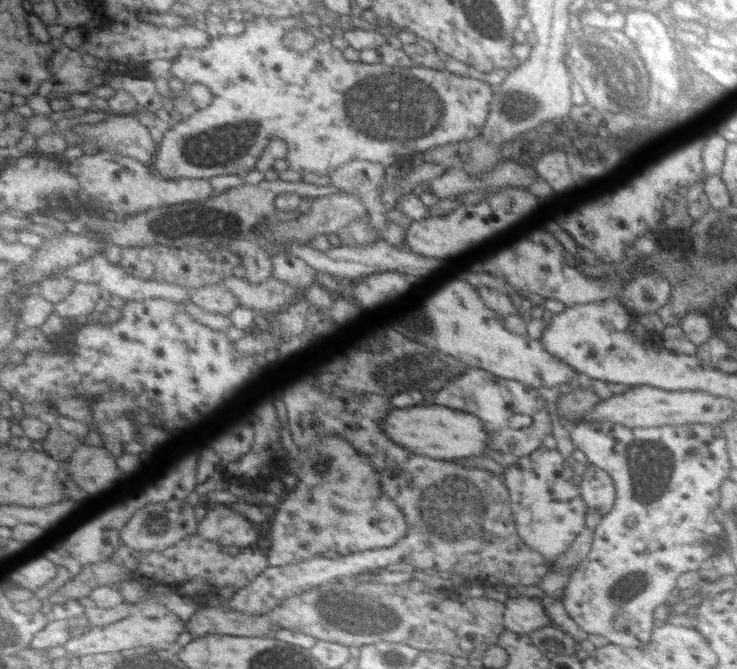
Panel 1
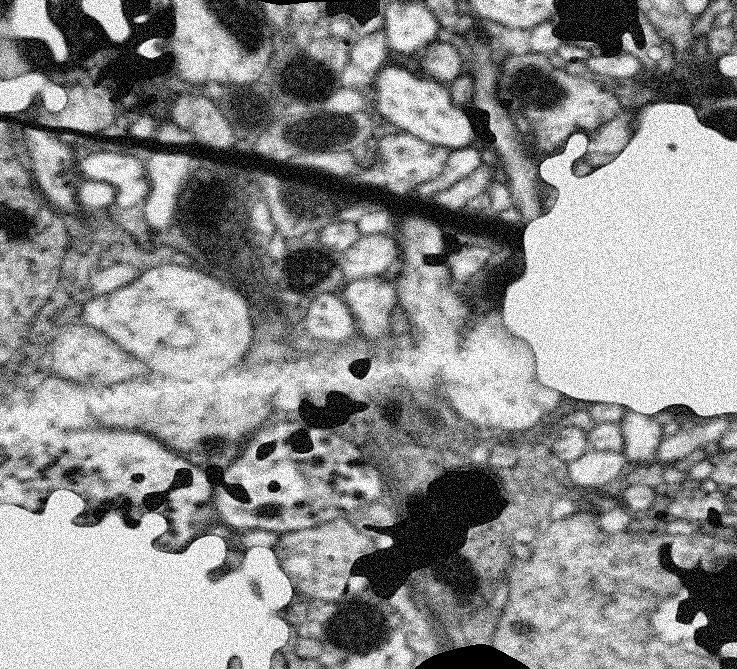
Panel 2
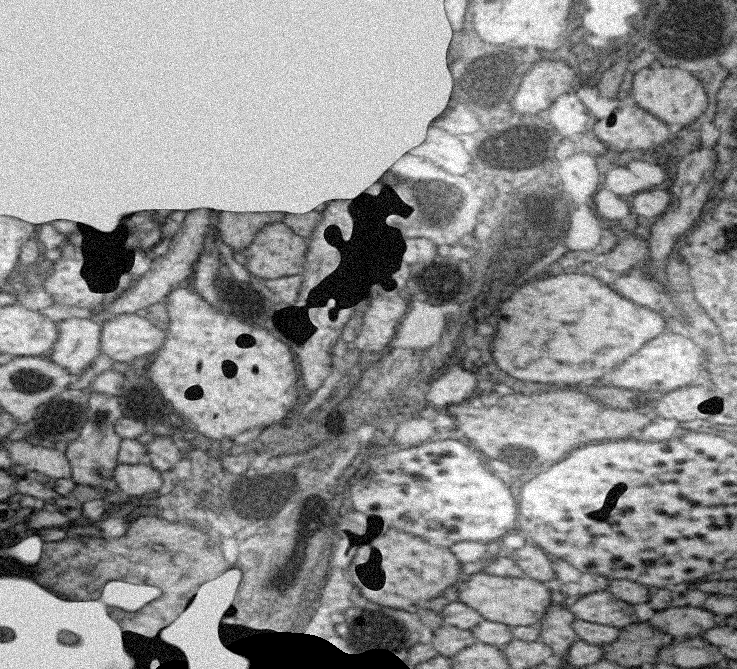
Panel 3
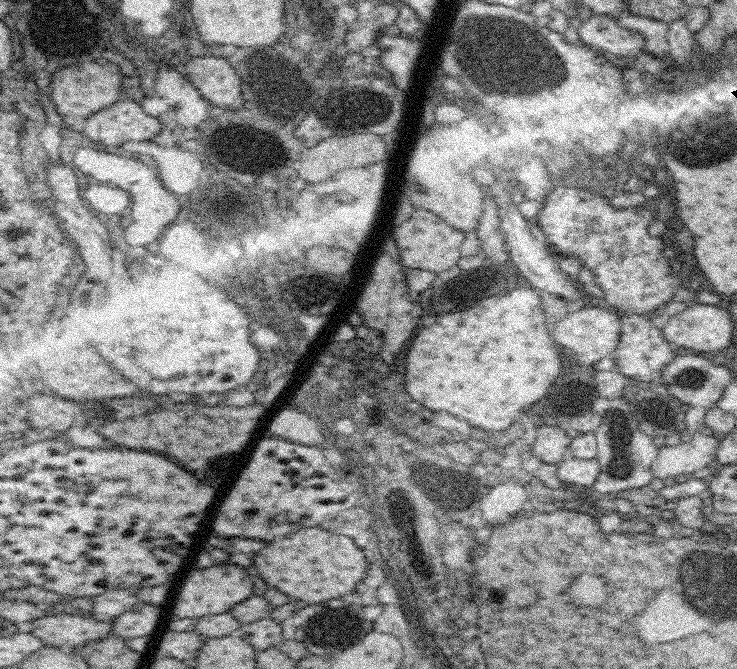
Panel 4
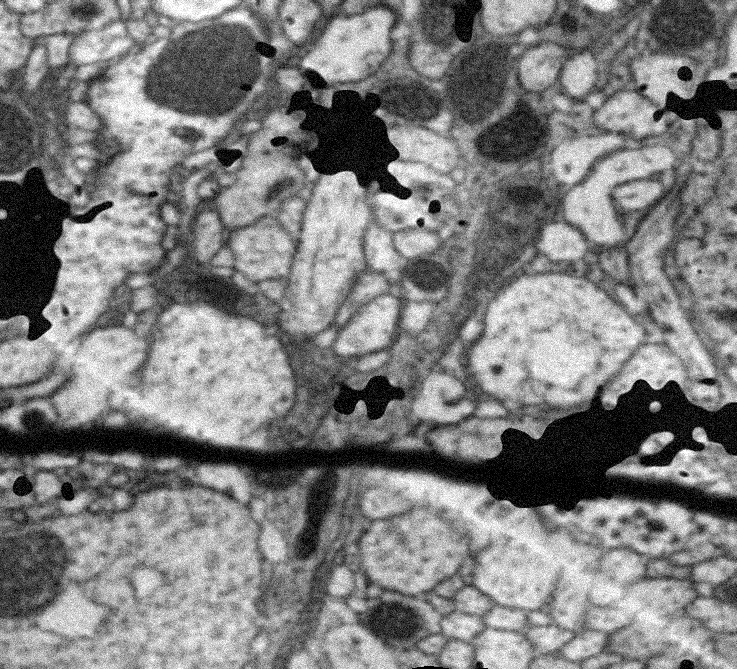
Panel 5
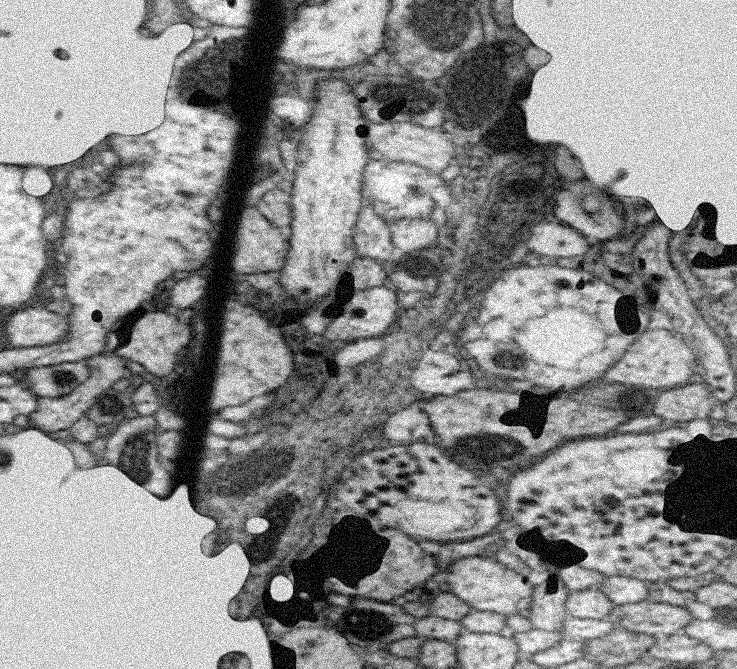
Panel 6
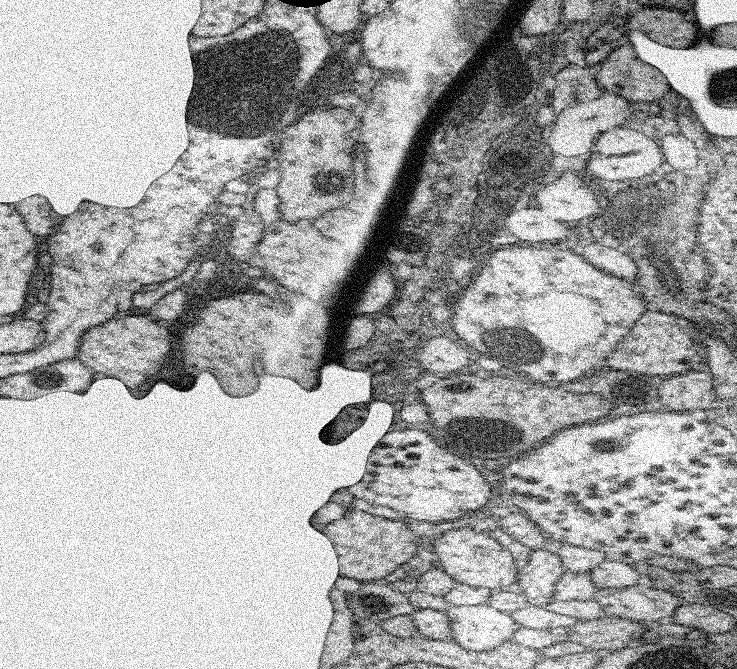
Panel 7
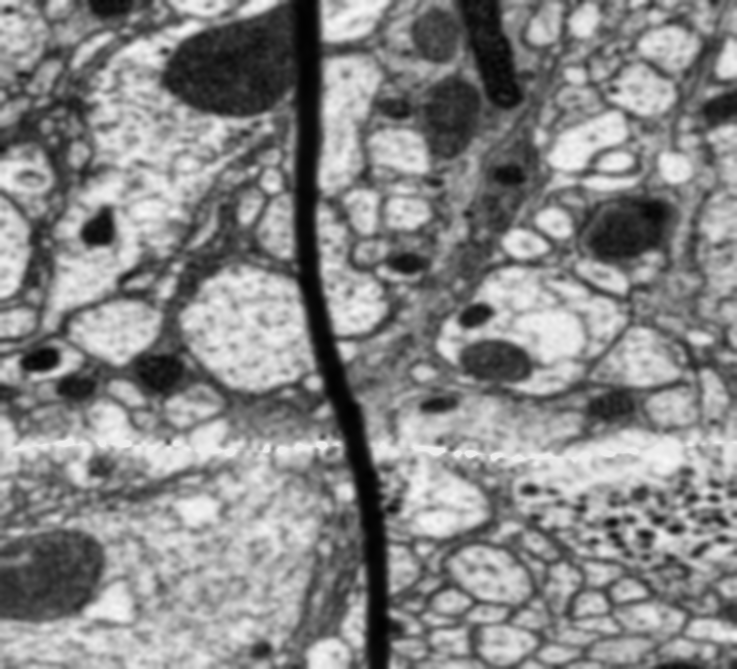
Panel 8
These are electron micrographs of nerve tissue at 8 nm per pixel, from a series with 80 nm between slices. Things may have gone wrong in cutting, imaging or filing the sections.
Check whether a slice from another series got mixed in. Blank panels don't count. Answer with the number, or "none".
1

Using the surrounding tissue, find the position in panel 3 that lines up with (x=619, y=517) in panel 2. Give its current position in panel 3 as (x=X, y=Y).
(x=112, y=529)

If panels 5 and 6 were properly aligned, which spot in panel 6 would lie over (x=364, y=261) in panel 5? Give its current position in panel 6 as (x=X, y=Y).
(x=354, y=258)

